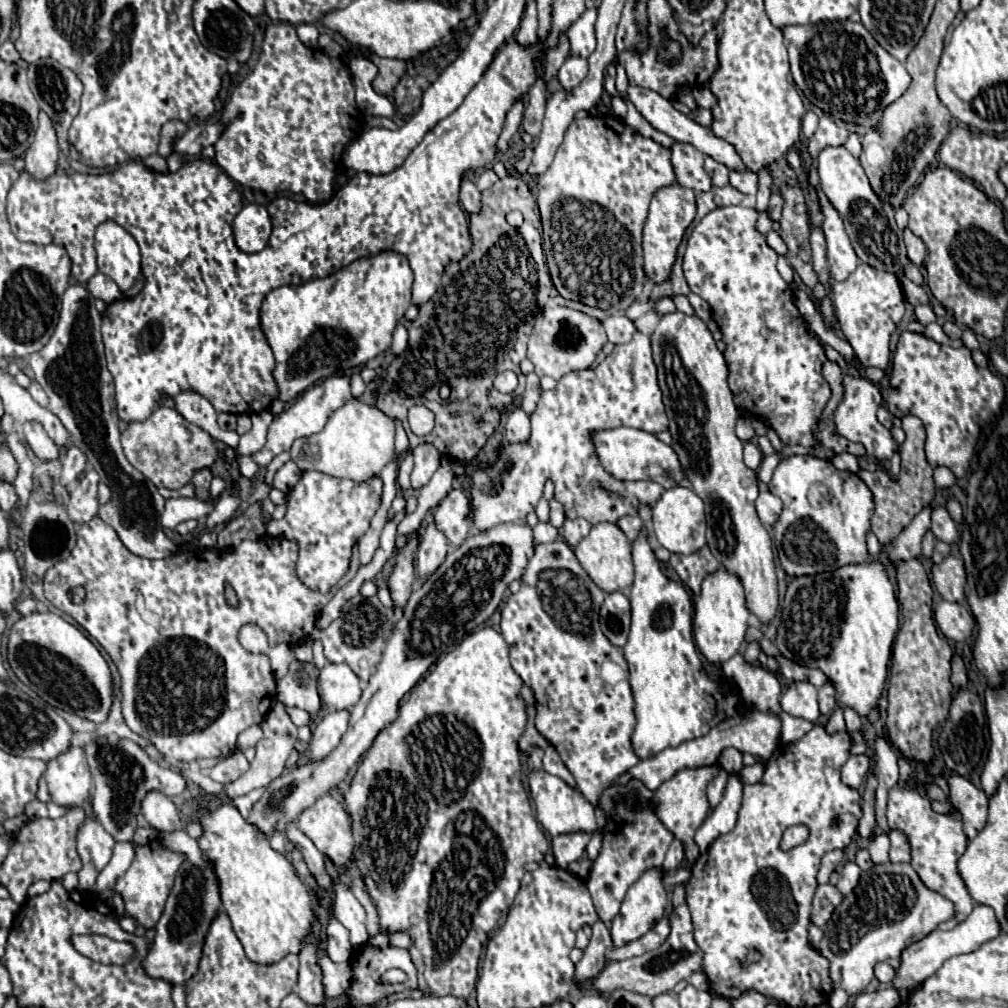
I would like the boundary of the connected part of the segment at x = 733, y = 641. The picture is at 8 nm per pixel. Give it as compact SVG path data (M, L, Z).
M724 567L708 575L702 583L698 603L694 605L694 639L696 639L700 653L710 663L724 663L730 657L734 657L740 649L740 643L744 641L746 627L748 627L748 615L750 611L744 601L742 583L732 573L728 573Z

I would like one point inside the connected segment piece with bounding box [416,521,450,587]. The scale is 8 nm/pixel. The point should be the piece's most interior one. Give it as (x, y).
(433, 547)

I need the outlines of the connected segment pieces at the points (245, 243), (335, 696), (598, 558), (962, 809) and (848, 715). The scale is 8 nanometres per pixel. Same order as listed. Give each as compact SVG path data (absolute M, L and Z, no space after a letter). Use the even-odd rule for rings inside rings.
M246 205L234 219L236 245L244 253L258 253L268 245L272 221L262 205Z
M326 663L324 669L320 669L318 677L318 691L322 701L332 709L352 709L362 693L360 679L348 665L336 665Z
M598 523L598 525L594 525L590 535L584 537L574 547L574 555L578 557L580 565L592 577L592 581L606 593L614 593L614 591L620 591L620 589L626 589L626 587L632 585L634 567L632 567L630 551L632 551L632 545L616 523Z
M952 775L948 779L948 785L950 785L950 801L962 815L963 830L968 839L973 839L986 825L988 797L984 791L980 791L960 775Z
M844 709L844 721L846 721L846 729L848 729L848 733L858 731L860 725L862 725L862 717L860 717L854 709Z

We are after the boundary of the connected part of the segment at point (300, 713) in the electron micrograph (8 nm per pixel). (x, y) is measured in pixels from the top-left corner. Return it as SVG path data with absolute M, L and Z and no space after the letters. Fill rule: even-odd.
M288 707L288 713L290 713L292 721L294 721L298 727L302 727L302 725L310 725L310 723L312 723L312 715L310 715L308 711L304 711L304 709Z

